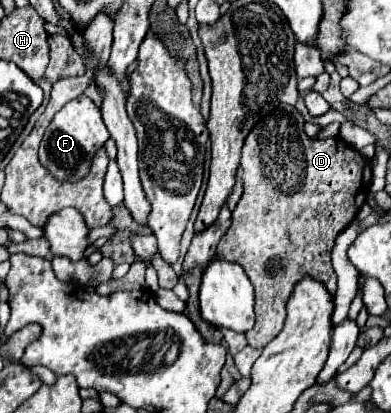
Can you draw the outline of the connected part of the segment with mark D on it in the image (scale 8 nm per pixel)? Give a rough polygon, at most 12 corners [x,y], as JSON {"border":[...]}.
{"border":[[280,104],[246,136],[218,254],[252,280],[264,348],[336,236],[372,168]]}

